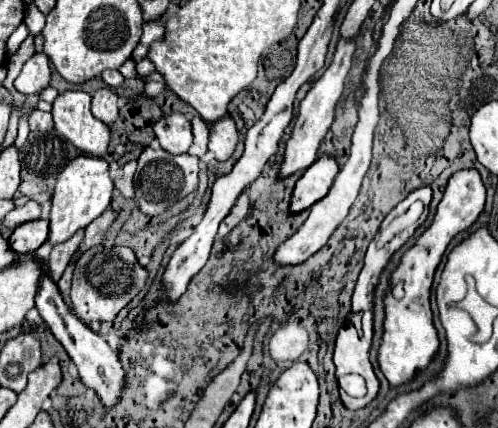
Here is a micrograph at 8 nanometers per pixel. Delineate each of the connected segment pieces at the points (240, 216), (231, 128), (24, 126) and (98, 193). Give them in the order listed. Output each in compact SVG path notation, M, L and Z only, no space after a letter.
M244 190L244 194L238 198L238 202L234 204L234 208L232 208L230 214L226 216L226 220L220 224L218 236L224 238L224 236L226 236L228 232L232 232L248 214L250 214L250 196L248 196L248 192Z
M222 118L210 126L208 150L216 156L216 160L228 160L234 154L236 144L238 144L238 130L232 118Z
M33 111L29 114L24 114L24 116L20 118L20 124L18 124L18 138L16 138L14 146L22 146L22 144L26 142L26 138L28 138L28 134L30 134L28 120L32 112Z
M80 154L76 156L58 176L54 196L52 196L52 210L50 210L50 232L48 242L60 244L68 240L76 230L86 228L92 220L96 220L104 210L110 208L114 192L114 182L108 172L108 162L104 158Z

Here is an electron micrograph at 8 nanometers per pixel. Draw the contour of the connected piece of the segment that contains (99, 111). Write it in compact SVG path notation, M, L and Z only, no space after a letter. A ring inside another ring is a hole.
M100 88L94 92L92 96L92 114L106 122L106 124L112 124L118 114L120 114L120 108L118 108L118 94L112 90L112 88Z

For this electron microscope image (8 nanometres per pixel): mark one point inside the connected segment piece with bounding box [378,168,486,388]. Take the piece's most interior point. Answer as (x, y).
(410, 342)

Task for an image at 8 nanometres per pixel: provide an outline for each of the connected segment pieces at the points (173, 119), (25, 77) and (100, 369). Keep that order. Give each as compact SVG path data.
M172 112L154 124L154 134L160 146L170 154L186 154L192 144L192 128L184 114Z
M40 52L34 54L22 68L20 76L16 78L14 86L22 92L22 94L36 94L40 90L44 90L50 84L50 60Z
M28 256L24 260L34 260L34 262L44 266L44 274L42 274L42 280L40 280L40 286L38 286L38 292L36 292L36 300L38 300L36 308L38 308L42 320L48 324L52 334L60 340L60 344L66 348L72 362L78 366L82 382L100 396L104 406L114 406L118 402L118 396L120 396L122 386L124 386L124 370L122 370L122 366L118 362L118 354L108 346L108 342L102 336L98 336L94 330L90 330L90 326L84 324L72 312L72 308L64 302L56 282L50 276L50 270L48 270L46 262L42 258L38 258L38 256Z

